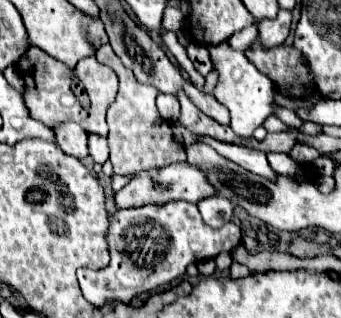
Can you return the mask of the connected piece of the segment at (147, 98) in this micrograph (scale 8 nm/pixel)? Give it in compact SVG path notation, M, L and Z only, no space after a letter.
M110 43L100 47L96 51L96 59L100 63L106 63L112 67L118 77L120 77L120 91L114 101L114 105L108 109L108 145L110 145L110 161L114 165L114 173L126 175L126 173L136 173L142 169L152 169L152 167L164 167L172 163L184 163L186 161L186 151L182 145L178 145L172 137L170 127L164 123L164 119L156 111L156 95L158 91L154 87L140 85L132 71L128 71L120 57L112 51Z

